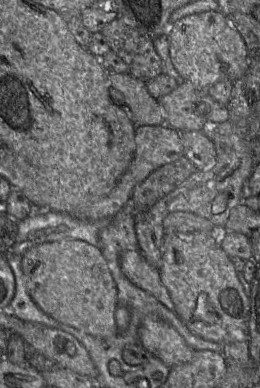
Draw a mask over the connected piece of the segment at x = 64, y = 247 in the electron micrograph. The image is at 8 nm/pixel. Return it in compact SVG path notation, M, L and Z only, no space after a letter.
M74 239L41 243L21 256L21 267L30 297L47 315L95 337L116 335L117 287L98 247Z

